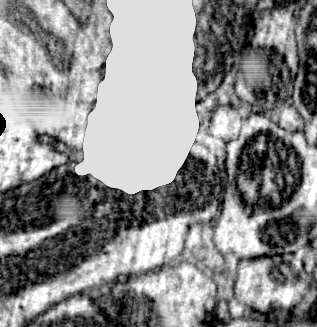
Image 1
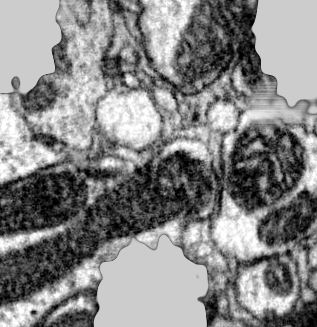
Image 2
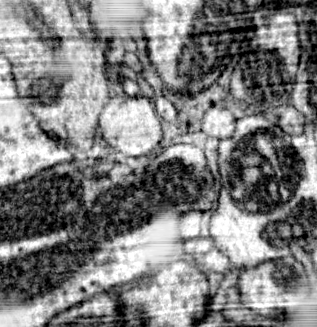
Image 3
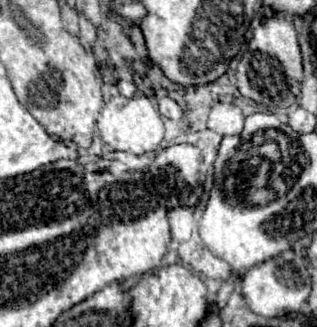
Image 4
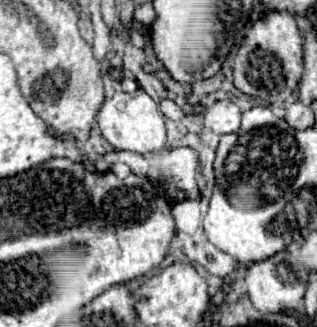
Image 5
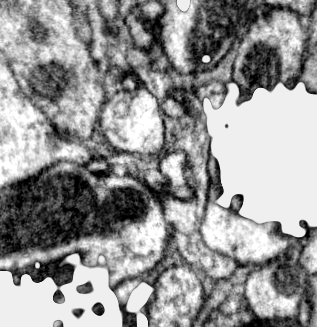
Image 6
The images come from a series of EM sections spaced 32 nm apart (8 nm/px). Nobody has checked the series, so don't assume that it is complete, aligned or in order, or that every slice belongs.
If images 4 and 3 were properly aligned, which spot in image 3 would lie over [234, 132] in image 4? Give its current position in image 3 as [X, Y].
[227, 134]

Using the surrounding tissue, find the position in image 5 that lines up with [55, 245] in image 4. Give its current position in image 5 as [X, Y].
[53, 251]

